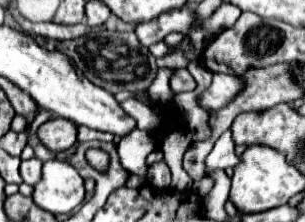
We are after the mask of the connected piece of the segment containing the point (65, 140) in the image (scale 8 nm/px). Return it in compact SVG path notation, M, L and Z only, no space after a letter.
M53 118L47 120L43 126L39 126L37 138L47 150L59 154L69 150L77 142L77 126L71 120Z

